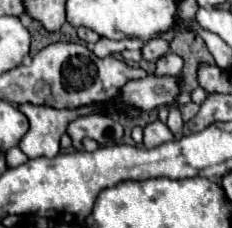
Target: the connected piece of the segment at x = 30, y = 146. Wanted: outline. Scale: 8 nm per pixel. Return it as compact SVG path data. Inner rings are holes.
M20 105L20 111L28 117L30 129L20 139L18 147L28 159L38 157L56 157L60 153L60 137L66 133L66 125L80 115L100 113L104 107L78 107L78 109L52 109L52 107L38 107L38 105Z

